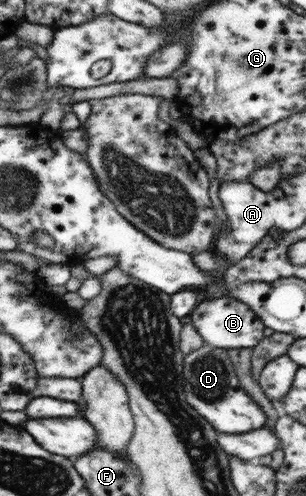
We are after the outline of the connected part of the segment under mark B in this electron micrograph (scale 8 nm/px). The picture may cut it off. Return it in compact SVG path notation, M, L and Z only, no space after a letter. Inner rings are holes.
M222 296L212 301L202 300L201 302L192 311L190 317L204 343L225 350L240 349L240 347L254 348L264 338L264 322L242 301L234 297Z

